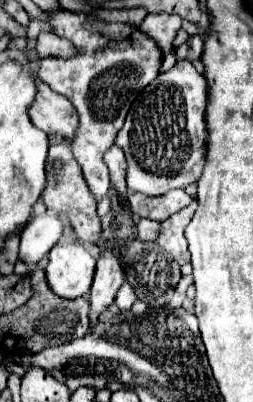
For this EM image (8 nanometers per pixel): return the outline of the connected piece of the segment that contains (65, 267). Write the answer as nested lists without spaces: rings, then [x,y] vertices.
[[[80,242],[56,244],[50,250],[46,278],[50,288],[64,298],[78,298],[88,294],[94,278],[96,260]]]

